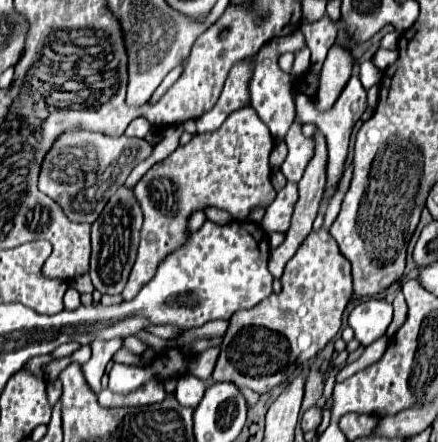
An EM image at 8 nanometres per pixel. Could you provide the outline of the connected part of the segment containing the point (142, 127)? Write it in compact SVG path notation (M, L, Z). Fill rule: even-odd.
M139 116L139 118L135 118L129 126L127 126L127 130L125 130L125 134L127 136L139 136L139 138L143 138L143 136L147 136L149 134L149 130L151 130L151 124L147 122L147 118L143 116Z

